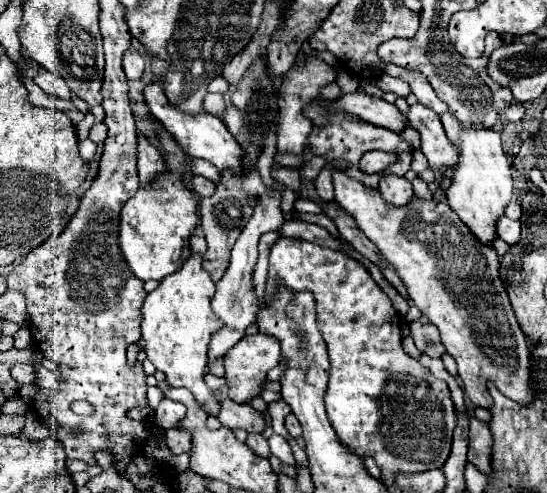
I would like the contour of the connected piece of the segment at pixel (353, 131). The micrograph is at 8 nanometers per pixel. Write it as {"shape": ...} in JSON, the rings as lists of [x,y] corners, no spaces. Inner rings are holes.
{"shape":[[[316,99],[312,101],[312,105],[306,109],[306,115],[312,119],[314,123],[314,129],[308,137],[308,147],[314,155],[324,155],[328,159],[328,163],[332,163],[334,159],[346,159],[350,163],[350,167],[346,169],[346,173],[352,177],[352,179],[358,179],[362,181],[366,187],[378,187],[378,181],[382,175],[390,175],[390,173],[396,173],[396,175],[404,175],[408,169],[410,169],[410,161],[412,161],[412,147],[398,135],[398,133],[392,133],[390,129],[384,129],[384,127],[376,127],[376,125],[370,125],[370,123],[364,123],[356,117],[348,117],[348,115],[342,115],[342,113],[328,113],[326,109],[322,109],[322,101]],[[366,151],[388,151],[388,153],[396,153],[396,161],[388,165],[386,171],[380,171],[380,173],[372,173],[372,175],[366,175],[364,171],[360,171],[358,167],[358,161],[360,157],[366,153]]]}

